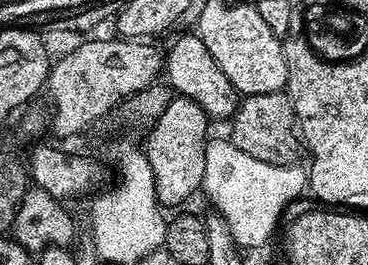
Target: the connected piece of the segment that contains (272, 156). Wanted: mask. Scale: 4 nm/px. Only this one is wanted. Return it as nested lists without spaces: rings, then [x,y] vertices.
[[[265,92],[246,95],[231,115],[229,125],[229,141],[241,148],[241,152],[254,156],[257,160],[265,160],[265,164],[278,166],[294,166],[300,161],[301,138],[297,133],[293,104],[287,99],[286,93]]]

